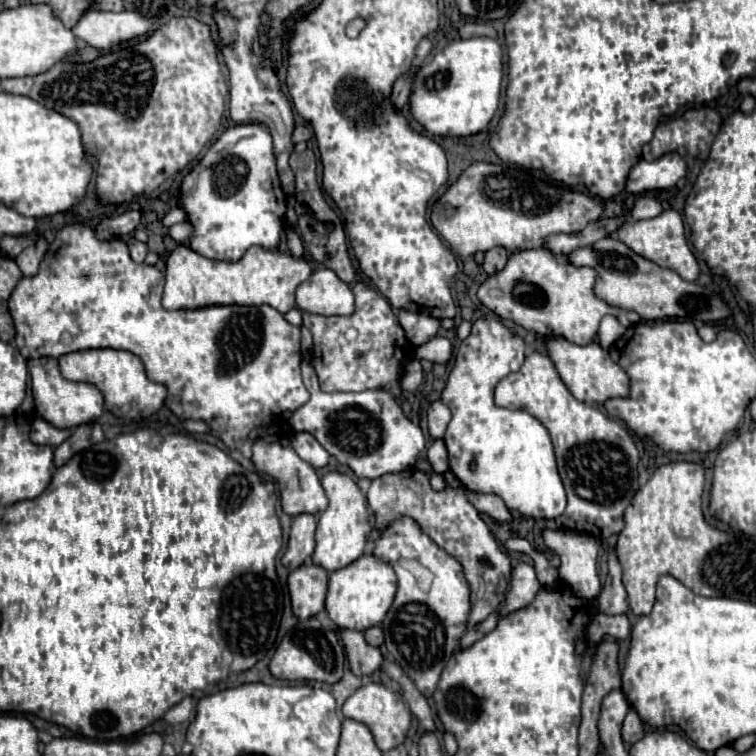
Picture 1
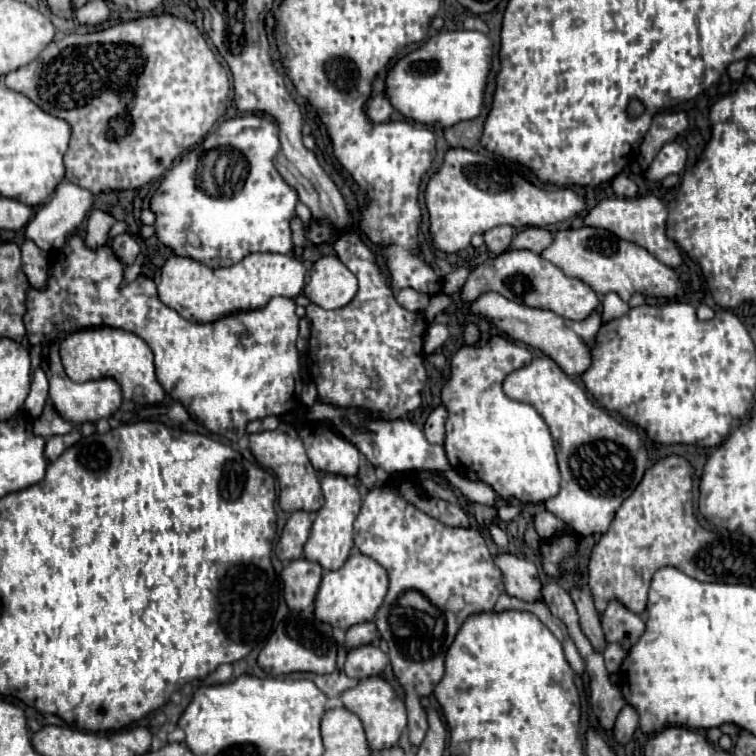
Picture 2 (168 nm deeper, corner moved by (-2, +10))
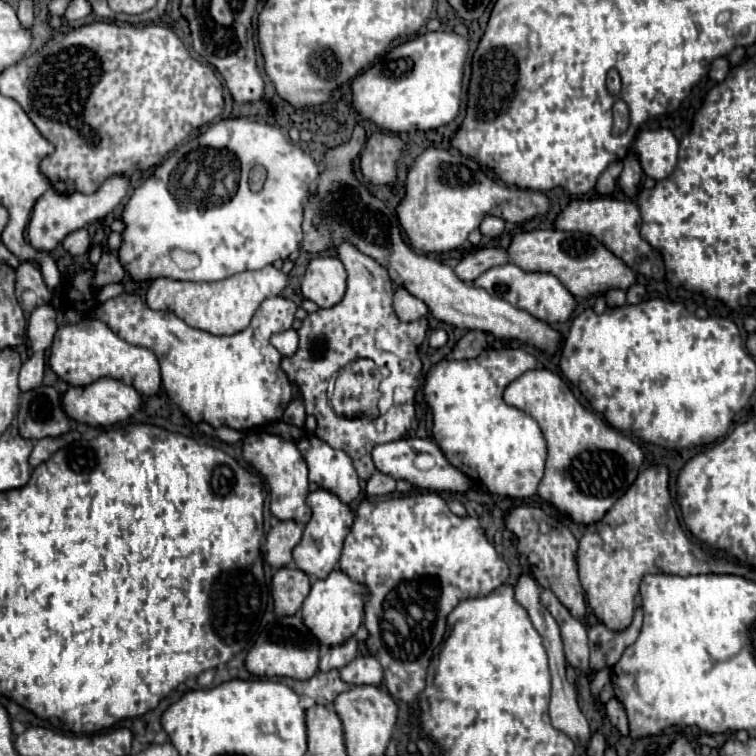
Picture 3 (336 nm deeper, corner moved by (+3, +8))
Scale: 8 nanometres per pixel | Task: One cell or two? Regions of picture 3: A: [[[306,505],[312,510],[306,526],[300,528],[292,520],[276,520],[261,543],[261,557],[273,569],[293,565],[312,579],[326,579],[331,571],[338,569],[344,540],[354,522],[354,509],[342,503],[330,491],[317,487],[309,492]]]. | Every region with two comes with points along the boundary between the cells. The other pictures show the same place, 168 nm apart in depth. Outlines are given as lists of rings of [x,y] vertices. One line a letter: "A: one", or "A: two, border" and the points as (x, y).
A: two, border (303, 528), (300, 540), (292, 549), (292, 564)

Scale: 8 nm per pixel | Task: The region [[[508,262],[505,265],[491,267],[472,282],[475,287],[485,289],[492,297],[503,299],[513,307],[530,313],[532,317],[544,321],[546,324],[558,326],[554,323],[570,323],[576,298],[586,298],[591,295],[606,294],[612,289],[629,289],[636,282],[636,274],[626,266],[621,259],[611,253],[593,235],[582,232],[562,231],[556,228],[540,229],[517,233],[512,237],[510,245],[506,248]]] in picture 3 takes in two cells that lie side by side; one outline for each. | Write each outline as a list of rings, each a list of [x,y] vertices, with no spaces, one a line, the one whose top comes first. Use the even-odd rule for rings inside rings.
[[[556,228],[517,233],[506,248],[508,262],[527,273],[551,273],[574,298],[606,294],[612,289],[629,289],[636,282],[636,274],[621,259],[611,253],[593,235],[562,231]]]
[[[510,262],[491,267],[478,276],[472,284],[475,287],[485,289],[492,297],[503,299],[513,307],[522,309],[522,311],[530,313],[532,317],[552,326],[558,326],[554,323],[562,323],[562,321],[566,321],[565,324],[570,323],[577,305],[576,298],[562,285],[561,280],[551,273],[527,273],[527,271],[522,271],[522,268]]]

